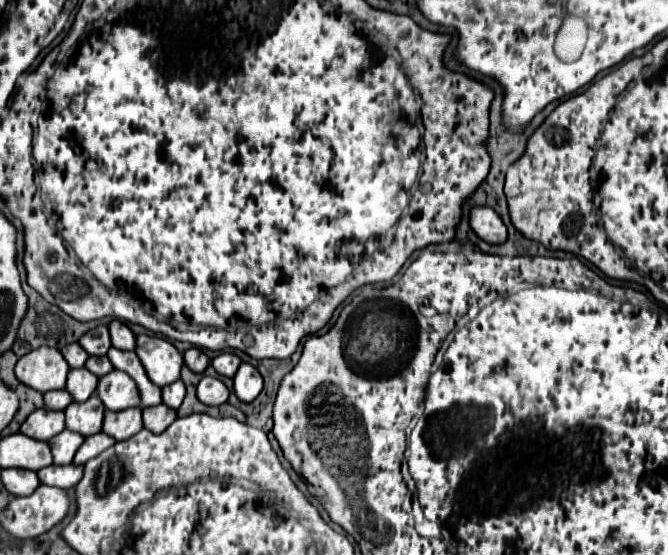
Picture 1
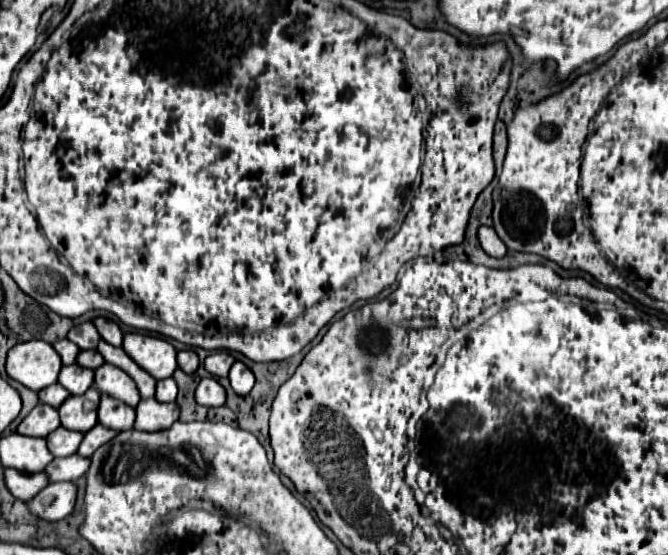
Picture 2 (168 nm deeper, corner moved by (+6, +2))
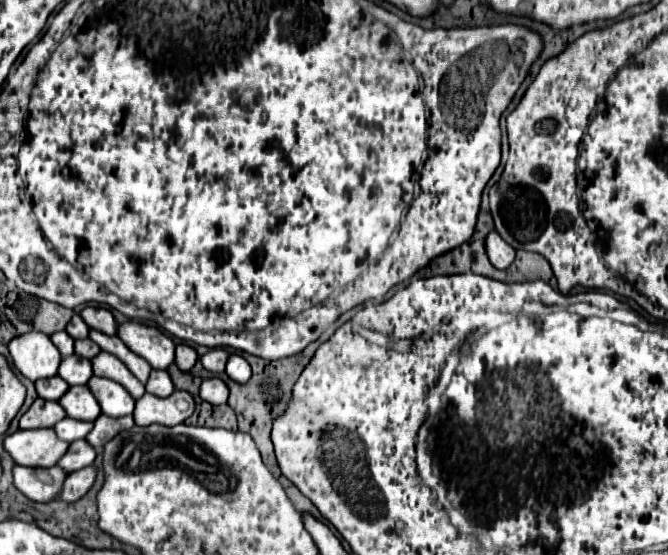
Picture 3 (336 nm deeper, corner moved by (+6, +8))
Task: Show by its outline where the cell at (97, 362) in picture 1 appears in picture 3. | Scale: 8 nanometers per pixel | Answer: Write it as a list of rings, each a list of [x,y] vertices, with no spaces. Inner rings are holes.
[[[78,340],[76,344],[74,344],[74,352],[78,354],[78,356],[82,356],[82,358],[88,358],[88,360],[92,360],[94,356],[98,356],[100,354],[100,348],[98,348],[98,344],[94,344],[92,340]]]

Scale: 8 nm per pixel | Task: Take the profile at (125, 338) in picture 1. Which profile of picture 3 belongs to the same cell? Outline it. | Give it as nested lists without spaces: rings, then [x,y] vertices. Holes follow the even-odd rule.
[[[86,306],[86,308],[80,312],[80,316],[82,316],[82,320],[84,320],[90,328],[100,330],[100,332],[104,332],[104,334],[108,334],[108,336],[114,336],[114,334],[116,334],[116,328],[118,328],[118,326],[116,326],[116,320],[114,320],[114,316],[112,316],[110,310]]]

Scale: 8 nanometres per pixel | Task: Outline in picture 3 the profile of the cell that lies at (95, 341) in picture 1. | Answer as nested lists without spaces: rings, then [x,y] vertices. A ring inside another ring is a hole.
[[[76,314],[76,316],[74,316],[74,320],[70,320],[70,324],[66,326],[66,332],[68,332],[74,340],[78,340],[78,338],[88,338],[90,328],[88,328],[88,326],[86,326],[86,322]]]

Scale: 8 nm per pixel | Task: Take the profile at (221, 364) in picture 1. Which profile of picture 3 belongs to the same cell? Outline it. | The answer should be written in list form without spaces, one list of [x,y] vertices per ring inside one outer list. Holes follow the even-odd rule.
[[[214,348],[208,354],[204,354],[200,358],[200,362],[206,370],[210,370],[214,374],[222,374],[226,368],[226,362],[228,362],[228,352],[224,348]]]

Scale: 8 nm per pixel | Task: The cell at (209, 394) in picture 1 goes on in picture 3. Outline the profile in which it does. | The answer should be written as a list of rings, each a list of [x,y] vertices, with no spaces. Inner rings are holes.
[[[216,376],[204,378],[202,386],[200,386],[200,398],[214,404],[214,406],[224,404],[228,400],[228,386]]]

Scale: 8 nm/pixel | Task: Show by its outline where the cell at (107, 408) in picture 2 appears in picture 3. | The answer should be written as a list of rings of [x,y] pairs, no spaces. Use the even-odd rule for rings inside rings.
[[[92,376],[88,388],[98,398],[102,414],[120,418],[120,416],[128,416],[134,412],[134,404],[136,404],[134,398],[122,386],[118,386],[114,380]]]

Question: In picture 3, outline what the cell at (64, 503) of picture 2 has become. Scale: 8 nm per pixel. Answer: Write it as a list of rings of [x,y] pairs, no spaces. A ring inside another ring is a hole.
[[[88,466],[84,470],[68,474],[64,484],[62,484],[62,490],[58,494],[58,500],[64,500],[64,502],[80,500],[90,490],[90,486],[94,484],[94,478],[96,478],[96,468],[94,466]]]

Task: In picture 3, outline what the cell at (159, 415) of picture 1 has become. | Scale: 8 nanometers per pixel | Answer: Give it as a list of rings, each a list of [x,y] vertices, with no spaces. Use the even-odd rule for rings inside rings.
[[[174,390],[168,398],[144,394],[140,400],[136,400],[134,422],[138,426],[150,426],[154,422],[164,426],[176,426],[182,424],[192,412],[194,400],[188,392]]]

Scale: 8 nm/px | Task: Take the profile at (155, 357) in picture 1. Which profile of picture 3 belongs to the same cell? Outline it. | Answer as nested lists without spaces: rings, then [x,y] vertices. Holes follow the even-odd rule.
[[[126,322],[118,326],[118,336],[132,352],[142,356],[156,370],[166,370],[174,362],[174,342],[158,328]]]

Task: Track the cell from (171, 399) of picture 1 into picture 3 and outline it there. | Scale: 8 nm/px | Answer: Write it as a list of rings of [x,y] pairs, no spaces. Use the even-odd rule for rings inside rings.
[[[152,370],[150,374],[150,380],[146,384],[146,392],[150,394],[156,394],[156,396],[170,396],[174,392],[174,384],[172,384],[172,378],[166,370]]]

